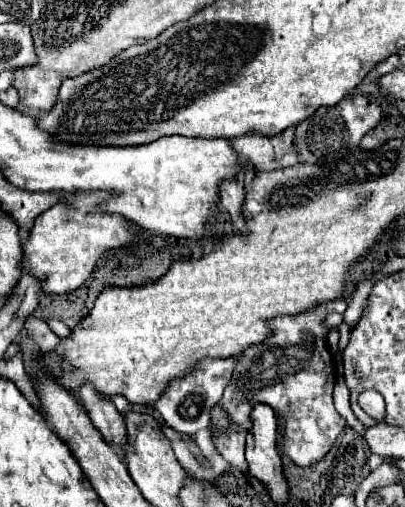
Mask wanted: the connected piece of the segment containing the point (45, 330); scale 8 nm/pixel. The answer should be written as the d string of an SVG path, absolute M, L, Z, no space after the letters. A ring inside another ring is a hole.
M28 316L24 322L24 330L26 336L42 350L42 352L50 352L56 348L56 344L60 342L60 338L48 328L48 324L44 320L38 320L34 316Z

